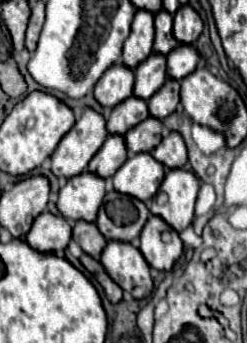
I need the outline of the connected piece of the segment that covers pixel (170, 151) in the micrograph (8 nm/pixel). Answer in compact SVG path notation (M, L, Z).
M177 132L165 134L165 138L157 146L157 150L151 152L151 156L169 170L177 170L187 164L187 148Z

